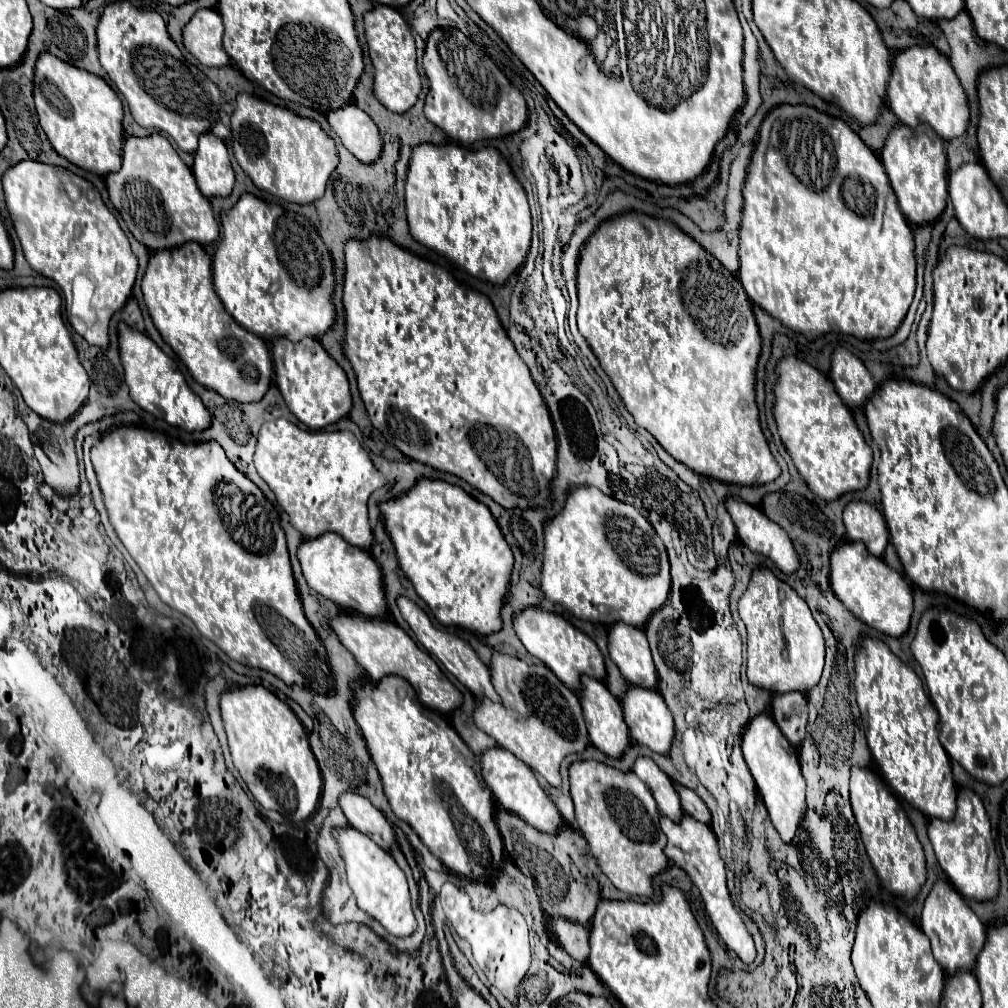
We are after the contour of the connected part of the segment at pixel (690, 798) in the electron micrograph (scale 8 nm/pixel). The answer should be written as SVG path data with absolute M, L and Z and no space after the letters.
M676 785L678 793L680 793L680 801L682 801L682 807L686 811L686 815L710 825L710 811L706 807L706 803L688 787L682 787L682 785Z

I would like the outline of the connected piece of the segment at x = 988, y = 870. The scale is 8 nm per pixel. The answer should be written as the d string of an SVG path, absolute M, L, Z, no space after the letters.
M972 789L958 791L958 811L952 821L930 819L928 835L940 867L946 871L962 897L976 901L992 901L998 897L998 855L990 835L990 821L980 797Z

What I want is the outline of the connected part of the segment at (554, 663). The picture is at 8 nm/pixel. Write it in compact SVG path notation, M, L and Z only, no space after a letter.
M530 607L530 609L516 613L514 629L516 629L516 635L520 637L520 641L524 643L524 647L528 649L528 653L538 657L548 669L552 669L554 675L560 681L564 681L566 687L570 687L572 691L580 691L582 675L588 675L588 677L594 677L600 681L606 677L604 659L602 659L602 653L596 647L596 643L588 635L584 635L580 629L570 625L566 619L562 619L560 615L538 609L538 607Z

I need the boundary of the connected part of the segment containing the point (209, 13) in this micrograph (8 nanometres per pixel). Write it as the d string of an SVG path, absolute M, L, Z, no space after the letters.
M200 9L184 27L186 49L208 67L226 67L230 57L222 47L222 17L214 9Z

